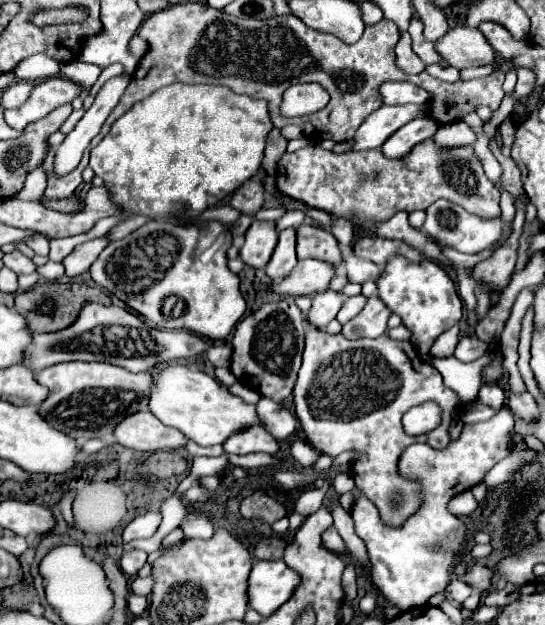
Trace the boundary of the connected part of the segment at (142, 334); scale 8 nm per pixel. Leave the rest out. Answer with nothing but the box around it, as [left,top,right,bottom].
[24,303,208,373]

